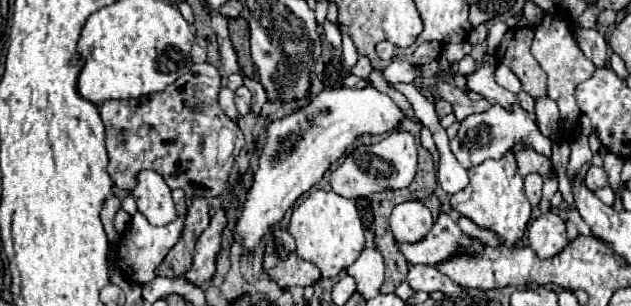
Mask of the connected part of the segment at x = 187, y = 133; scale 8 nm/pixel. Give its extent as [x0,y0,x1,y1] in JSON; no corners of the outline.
[100,64,244,198]

